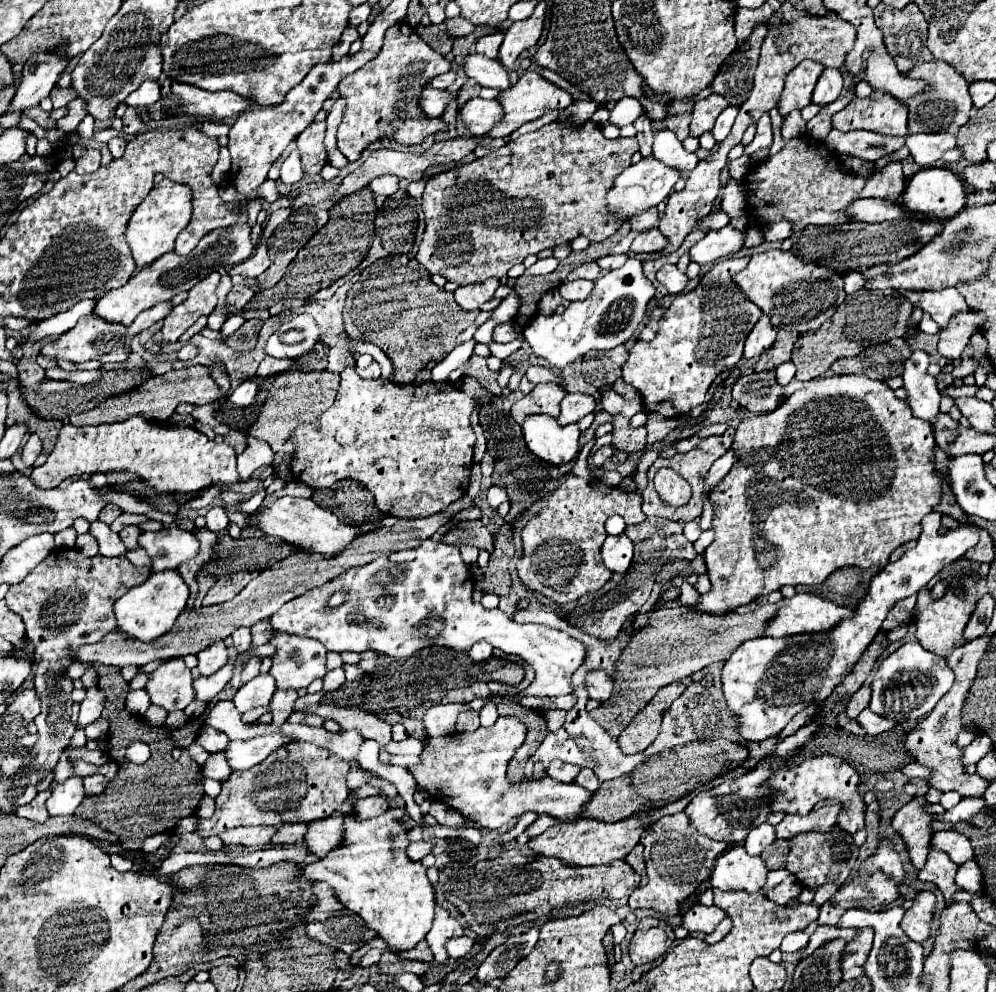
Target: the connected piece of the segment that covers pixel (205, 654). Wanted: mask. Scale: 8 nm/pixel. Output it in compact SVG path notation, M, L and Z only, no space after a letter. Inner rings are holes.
M215 642L211 644L207 650L199 652L199 672L201 676L211 676L215 674L221 666L227 664L227 648L223 642Z

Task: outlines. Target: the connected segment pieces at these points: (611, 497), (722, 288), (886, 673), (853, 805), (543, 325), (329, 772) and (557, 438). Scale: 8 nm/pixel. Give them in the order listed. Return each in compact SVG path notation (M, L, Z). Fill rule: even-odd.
M587 480L587 482L591 482L591 490L555 490L549 496L547 506L537 516L533 516L521 530L523 556L517 562L517 576L525 586L529 586L535 592L541 592L543 596L551 598L557 604L575 602L577 598L589 592L601 590L611 580L611 570L607 570L601 560L601 546L603 546L603 540L607 538L605 520L609 516L613 514L623 516L627 526L641 524L647 518L641 510L641 504L643 504L641 492L623 492L619 486L609 486L609 490L605 490L607 484L599 480Z
M749 256L717 260L717 264L701 276L695 290L691 290L689 294L679 294L671 302L671 306L659 320L655 340L635 342L635 346L629 352L627 364L623 366L621 378L643 396L643 406L647 412L661 414L665 418L689 418L689 412L705 402L705 394L715 376L727 368L733 368L743 358L743 344L757 320L763 316L761 308L753 304L733 280L733 274L741 272L747 264Z
M909 642L879 664L871 684L873 696L869 708L883 718L895 718L895 722L919 720L935 708L943 694L949 692L953 680L955 674L943 658L925 650L919 642Z
M817 756L809 758L799 766L779 770L777 776L769 782L769 786L775 790L773 798L773 812L787 812L787 814L809 814L814 806L821 800L837 800L847 808L843 816L839 816L839 828L855 834L865 824L865 810L863 810L863 798L858 794L859 775L857 770L847 764L845 760L837 756Z
M629 258L621 268L611 270L595 280L595 288L587 300L571 302L571 306L563 314L539 314L531 318L531 322L527 322L523 330L523 336L539 358L543 358L553 368L563 370L567 364L571 364L579 356L585 356L589 350L609 350L631 340L639 330L639 324L653 294L655 288L645 278L641 260ZM617 322L623 322L623 328L611 332L611 324L615 326Z
M293 742L275 750L267 762L253 766L251 770L233 772L219 794L215 814L211 818L197 818L195 834L199 838L219 836L225 830L237 826L279 826L283 822L313 822L331 816L349 796L345 776L349 764L339 756L317 744Z
M535 414L523 422L523 436L527 448L541 460L561 466L577 458L581 430L577 424L559 426L555 418Z

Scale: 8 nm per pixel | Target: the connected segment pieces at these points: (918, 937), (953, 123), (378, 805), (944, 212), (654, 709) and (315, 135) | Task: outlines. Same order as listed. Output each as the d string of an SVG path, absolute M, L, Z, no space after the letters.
M919 892L917 898L913 900L913 906L905 912L903 932L919 944L923 944L931 936L931 920L935 914L935 904L937 900L933 892Z
M943 60L917 62L911 70L903 72L903 74L909 76L909 78L917 78L917 80L925 82L925 90L923 92L919 92L913 98L909 98L907 102L903 102L909 108L909 132L911 134L917 134L917 132L949 132L949 134L957 134L957 130L969 120L969 112L971 112L971 96L967 92L965 78Z
M369 796L369 798L361 798L355 804L355 818L359 820L367 820L373 816L383 814L389 808L389 800L385 796Z
M925 168L925 170L919 170L907 182L907 188L901 196L901 204L909 214L925 220L949 220L965 208L965 186L951 170Z
M691 678L673 682L665 688L661 688L655 698L633 718L633 722L627 726L627 730L623 730L623 734L617 738L619 746L625 754L637 754L643 752L659 734L661 728L661 720L663 720L663 710L667 710L671 706L671 702L675 702L683 690L691 684Z
M313 122L307 130L303 130L303 134L299 134L297 148L305 174L317 176L321 174L321 168L329 164L323 138L325 138L325 122Z

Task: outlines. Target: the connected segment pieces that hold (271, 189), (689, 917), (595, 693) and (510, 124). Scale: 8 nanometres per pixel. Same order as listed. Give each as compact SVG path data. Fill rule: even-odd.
M265 180L261 186L259 186L259 196L265 200L265 202L275 202L275 200L279 200L281 198L281 192L279 192L279 188L277 188L277 182L273 182L273 180Z
M695 904L687 914L683 914L683 926L689 932L711 934L725 916L727 916L727 912L721 910L721 908L717 908L717 906Z
M593 670L587 676L587 692L597 702L607 702L613 692L613 680L605 676L603 670Z
M531 70L525 72L525 74L521 76L521 80L519 80L513 88L503 90L497 100L501 102L501 106L503 106L503 110L505 110L505 116L503 116L503 122L499 122L499 124L495 126L495 130L489 132L489 136L493 136L493 138L505 138L505 136L509 136L511 132L515 132L521 124L531 122L531 120L537 120L539 116L543 116L543 114L549 112L549 110L563 110L563 108L567 108L567 106L573 102L571 94L567 94L563 88L555 86L553 82L545 80L541 74L531 72Z

